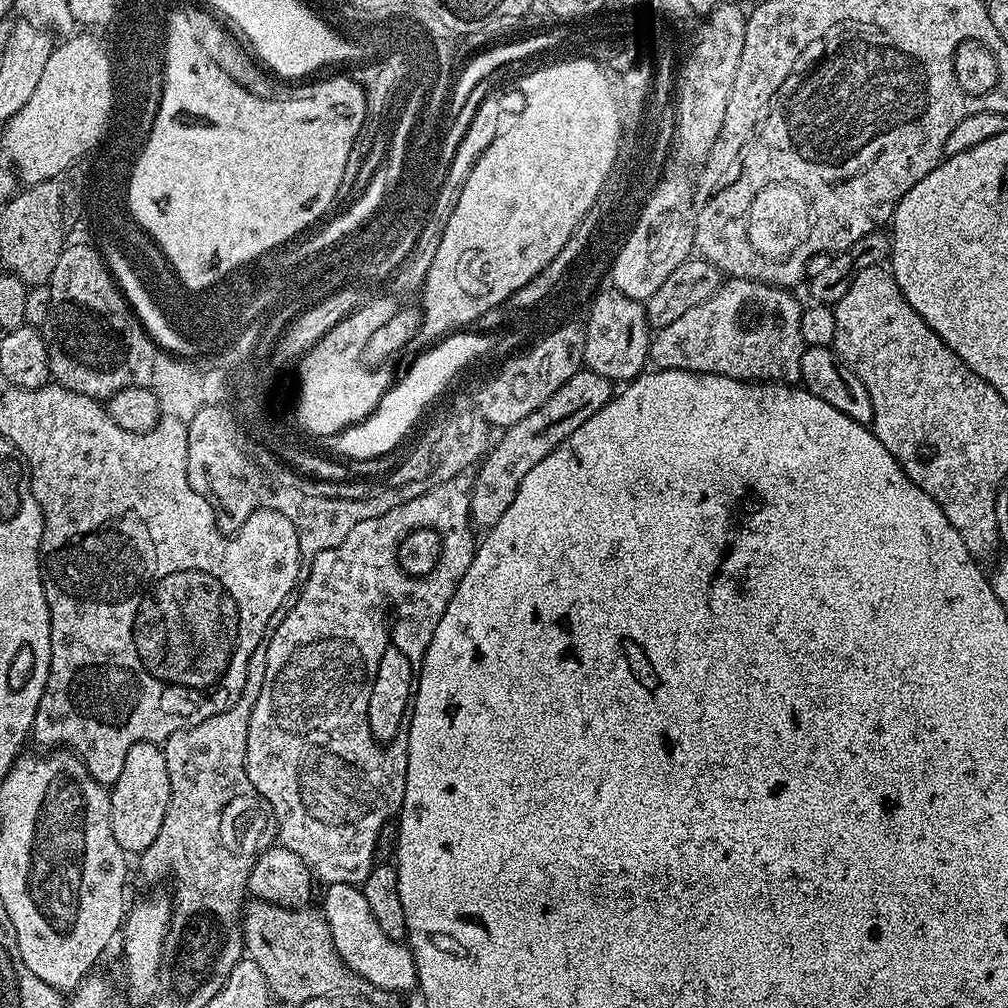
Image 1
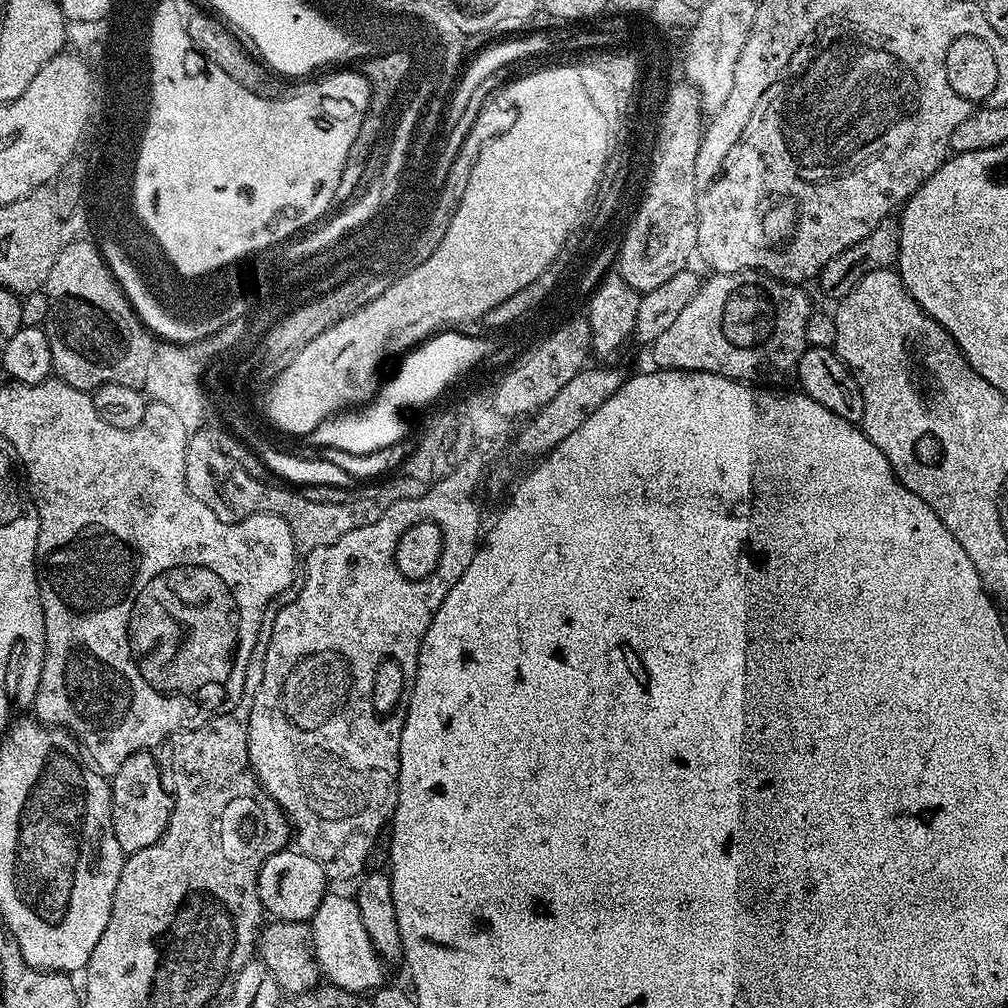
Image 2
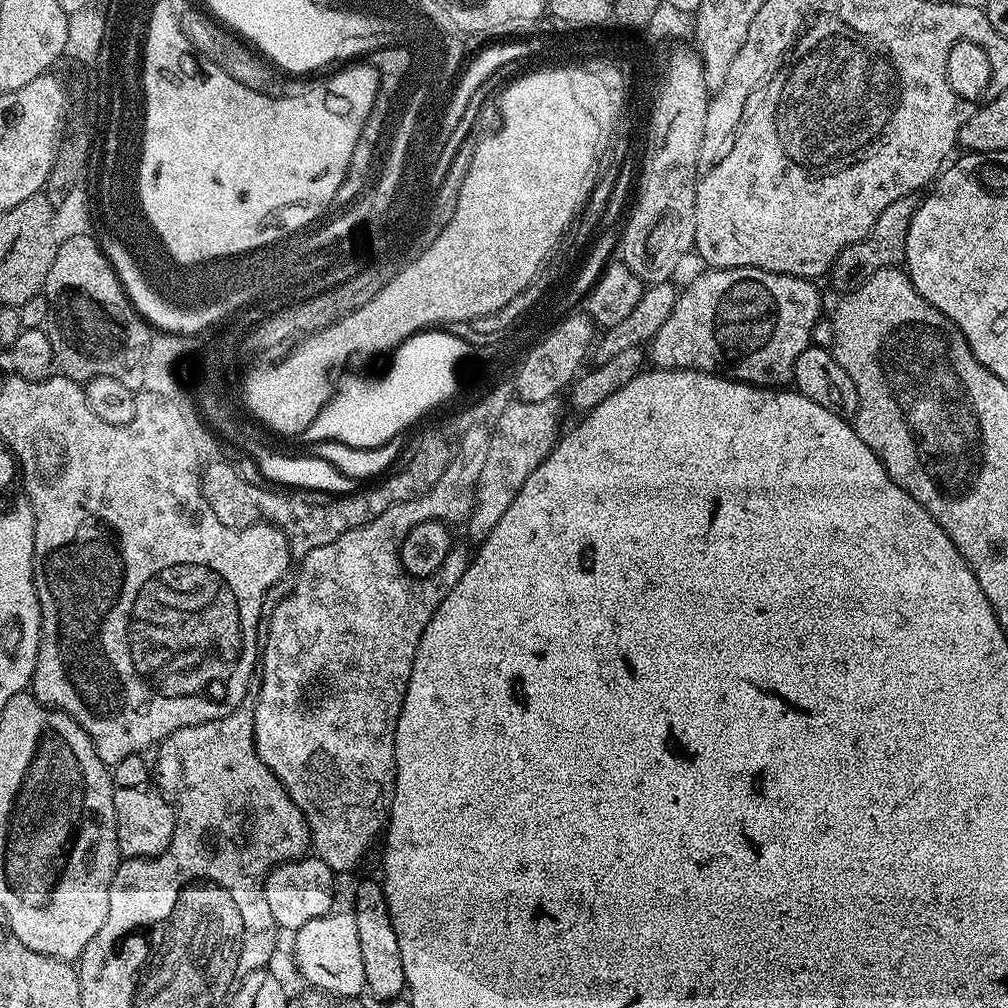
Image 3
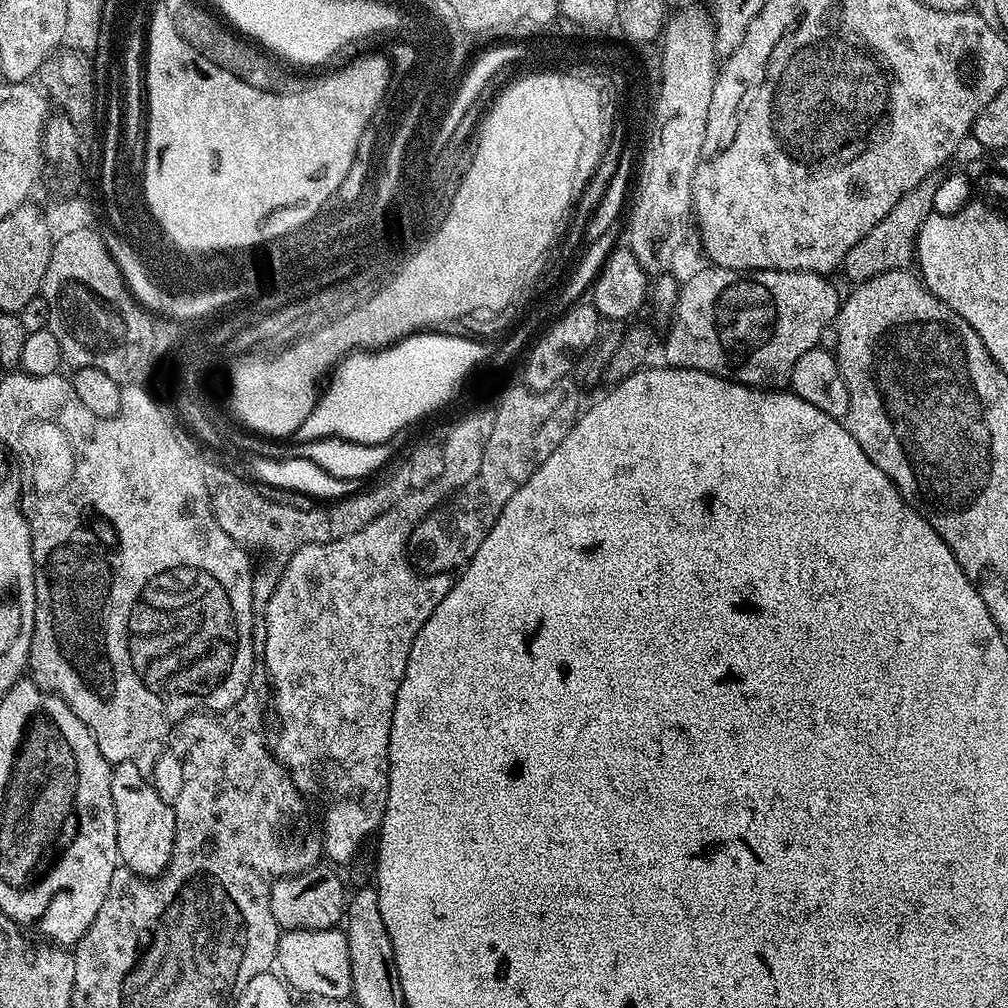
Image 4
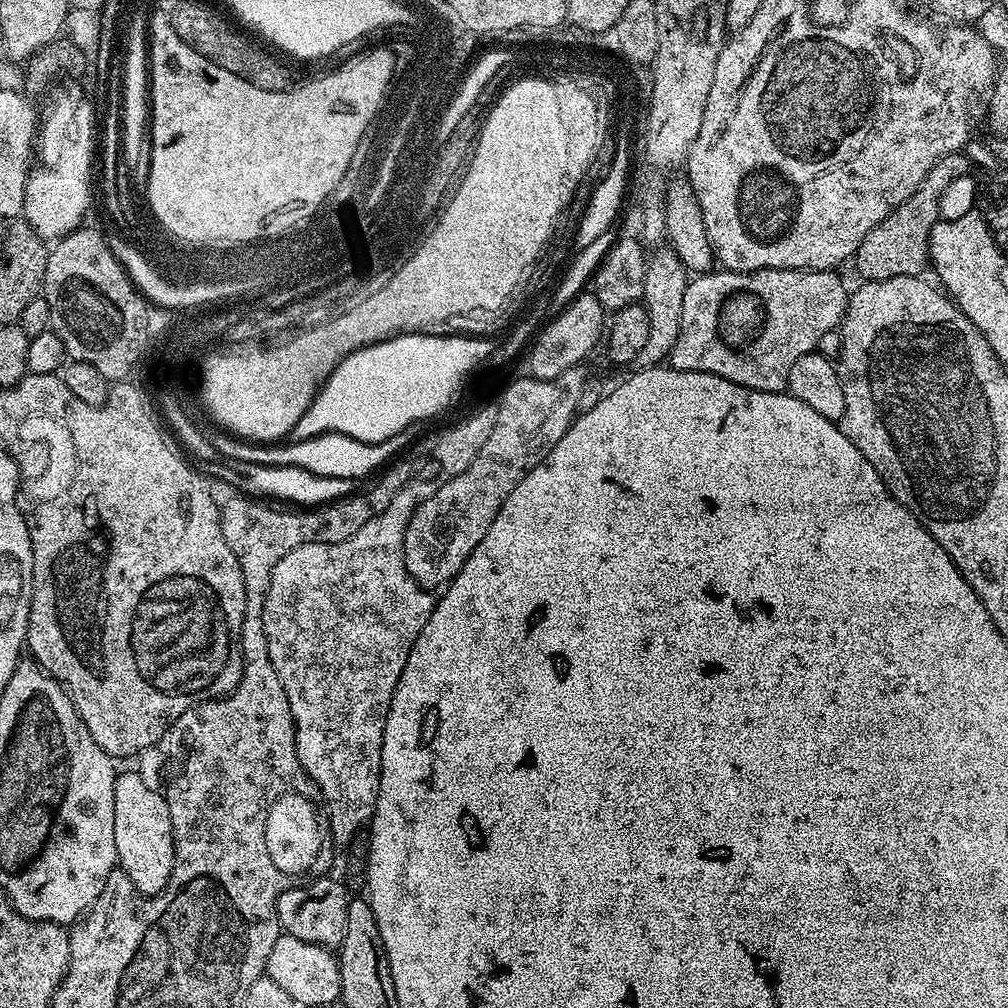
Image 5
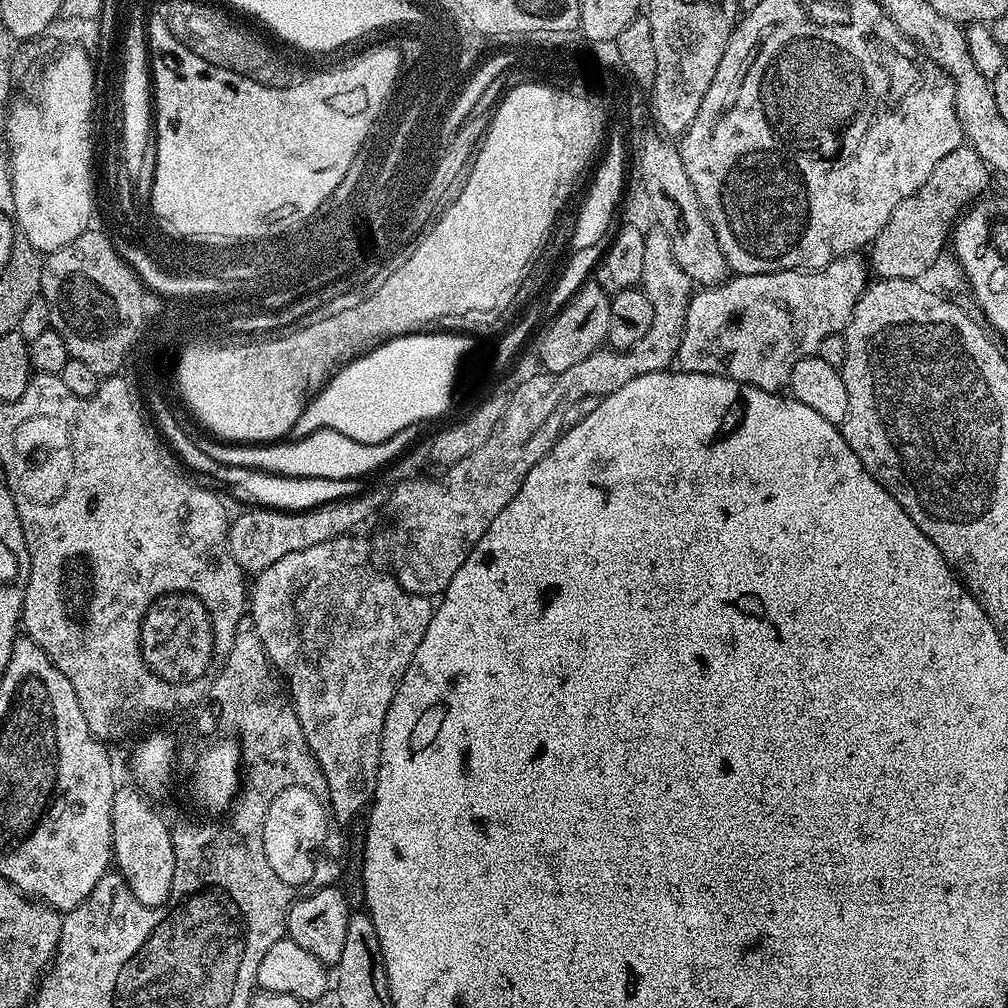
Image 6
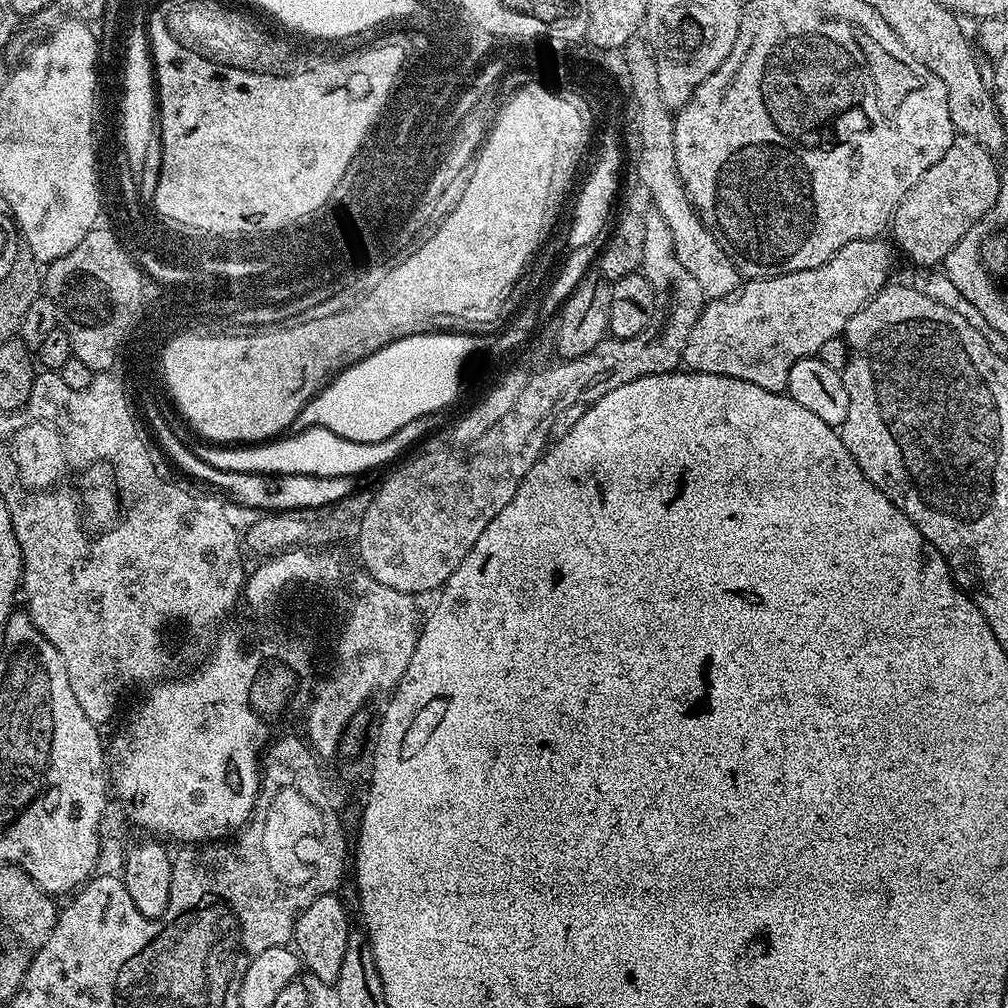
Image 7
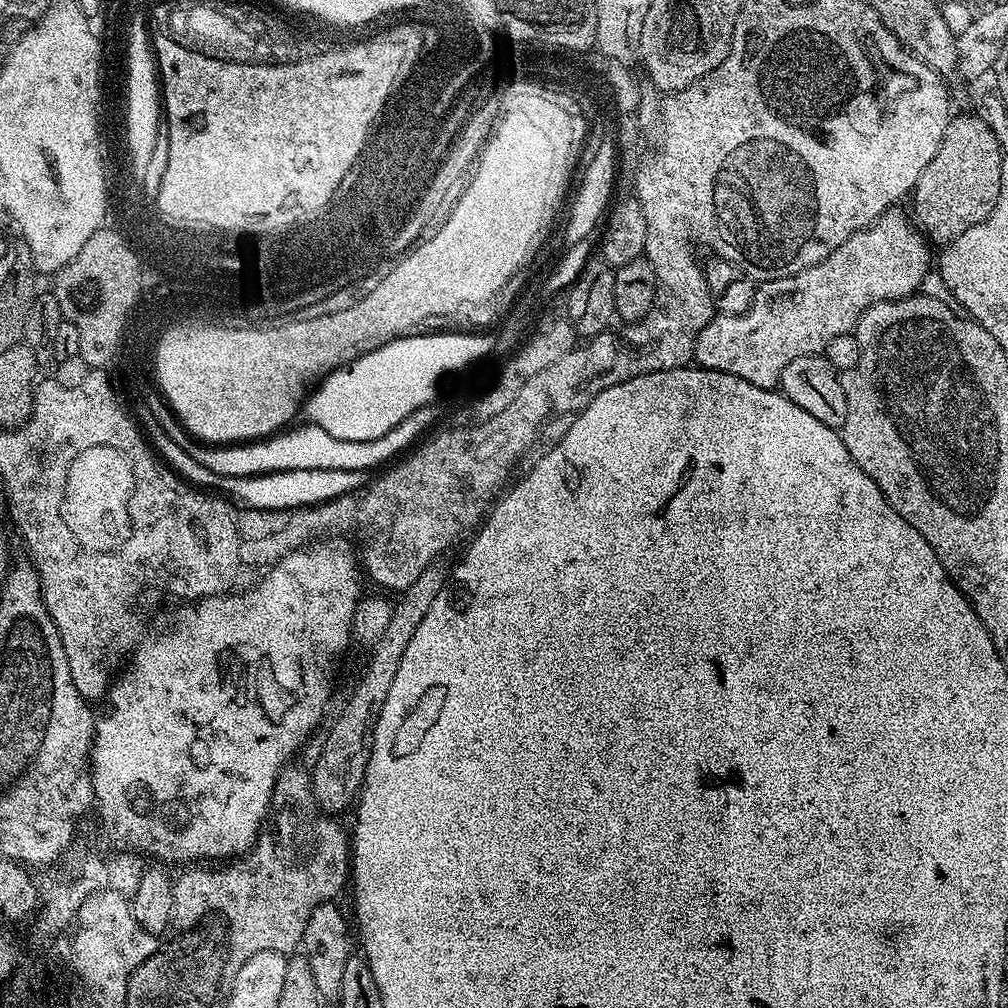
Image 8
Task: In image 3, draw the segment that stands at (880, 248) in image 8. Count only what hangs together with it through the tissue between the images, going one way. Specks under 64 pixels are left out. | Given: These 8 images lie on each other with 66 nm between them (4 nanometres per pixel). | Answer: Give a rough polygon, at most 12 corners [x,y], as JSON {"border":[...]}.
{"border":[[704,270],[650,342],[657,369],[791,385],[811,279]]}

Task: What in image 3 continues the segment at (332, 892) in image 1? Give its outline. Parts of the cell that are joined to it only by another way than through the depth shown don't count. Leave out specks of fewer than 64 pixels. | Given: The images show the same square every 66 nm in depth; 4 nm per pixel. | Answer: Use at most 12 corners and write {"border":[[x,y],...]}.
{"border":[[351,911],[295,929],[292,956],[309,989],[365,995]]}

